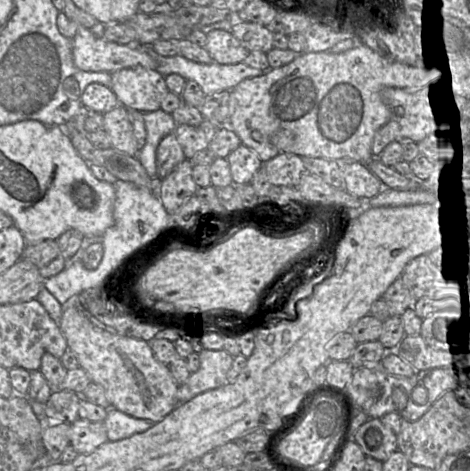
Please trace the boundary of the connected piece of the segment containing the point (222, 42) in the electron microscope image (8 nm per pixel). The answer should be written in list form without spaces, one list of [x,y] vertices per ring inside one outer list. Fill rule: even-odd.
[[[213,30],[207,34],[205,49],[213,61],[219,64],[243,62],[249,52],[231,31]]]

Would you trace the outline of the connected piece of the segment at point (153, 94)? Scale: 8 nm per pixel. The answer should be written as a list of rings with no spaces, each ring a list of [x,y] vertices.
[[[144,67],[113,72],[110,88],[121,106],[140,113],[160,110],[163,99],[169,93],[165,76],[157,69]]]

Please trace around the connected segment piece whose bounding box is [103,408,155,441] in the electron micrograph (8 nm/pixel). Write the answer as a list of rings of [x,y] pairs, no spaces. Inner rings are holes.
[[[110,408],[103,424],[107,432],[108,441],[116,441],[145,432],[155,422],[148,419],[135,418],[115,408]]]

